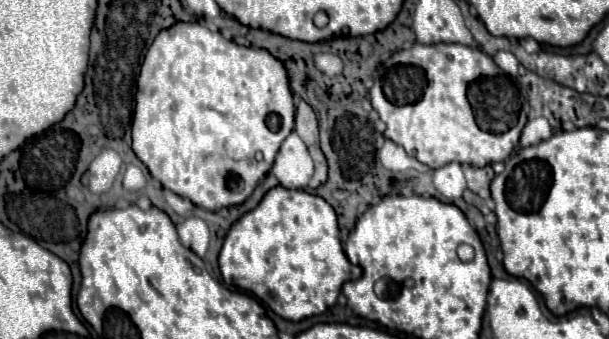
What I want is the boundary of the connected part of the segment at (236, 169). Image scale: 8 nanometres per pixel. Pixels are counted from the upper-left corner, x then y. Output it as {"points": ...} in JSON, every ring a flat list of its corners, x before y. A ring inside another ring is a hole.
{"points":[[184,21,162,29,150,45,138,77,132,151,168,191,208,211,242,205,252,195,258,181,270,171,280,143,292,129,294,99,288,71,284,63,266,49,240,47,224,39,218,31]]}

